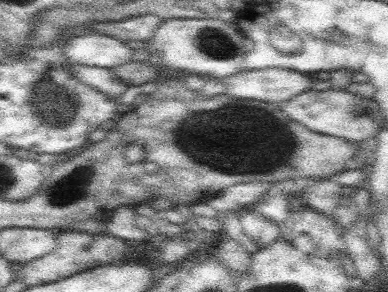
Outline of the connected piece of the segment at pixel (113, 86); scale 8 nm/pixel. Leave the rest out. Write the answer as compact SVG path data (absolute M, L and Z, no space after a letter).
M69 64L69 73L75 76L78 81L94 87L106 96L117 99L127 89L122 80L116 78L110 68L91 67L88 65Z

